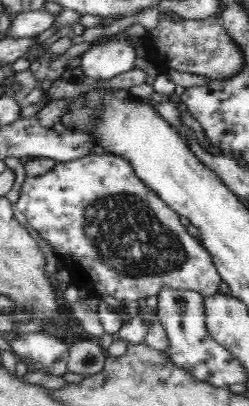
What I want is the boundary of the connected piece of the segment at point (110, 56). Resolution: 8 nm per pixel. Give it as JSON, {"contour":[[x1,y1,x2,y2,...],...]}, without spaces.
{"contour":[[124,39,92,46,80,57,81,70,89,79,112,79,135,68,136,46]]}

